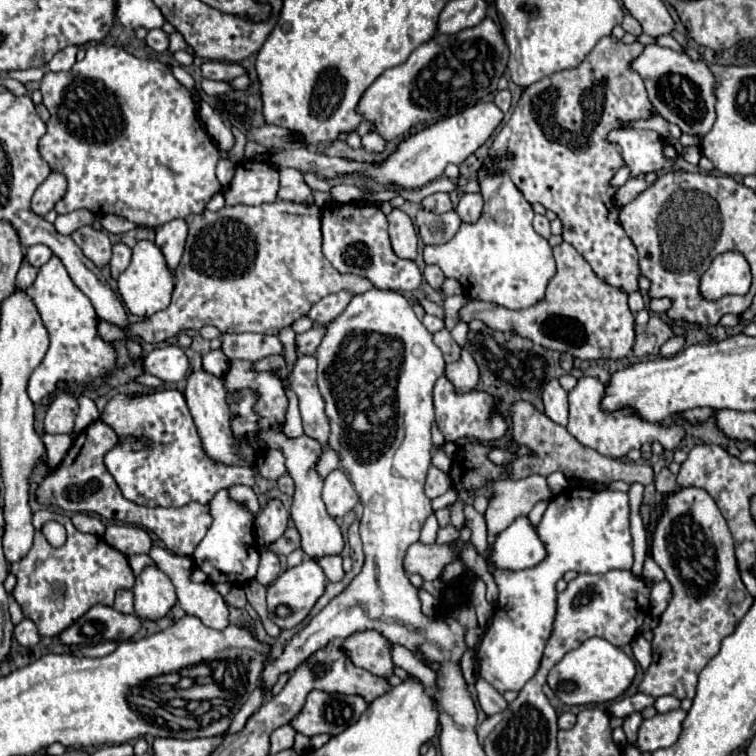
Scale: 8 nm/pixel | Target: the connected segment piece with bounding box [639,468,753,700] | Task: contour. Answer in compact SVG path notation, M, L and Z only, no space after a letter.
M661 468L661 472L655 476L655 486L657 486L657 492L663 496L663 514L653 532L651 556L661 566L667 580L671 582L673 598L667 610L661 614L659 626L653 630L655 634L651 642L653 662L645 672L643 682L639 684L639 692L649 694L653 698L671 694L679 700L683 698L693 700L699 672L719 652L721 640L731 632L735 632L739 620L743 620L743 616L749 612L753 604L753 596L747 592L745 584L741 582L735 552L733 552L731 532L715 500L709 496L709 492L701 488L683 488L681 484L677 484L677 476L669 468Z

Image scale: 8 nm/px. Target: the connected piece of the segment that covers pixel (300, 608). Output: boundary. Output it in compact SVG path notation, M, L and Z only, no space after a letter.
M305 558L299 566L285 570L271 586L267 586L267 614L281 628L295 628L311 612L313 604L325 592L325 574L315 560Z

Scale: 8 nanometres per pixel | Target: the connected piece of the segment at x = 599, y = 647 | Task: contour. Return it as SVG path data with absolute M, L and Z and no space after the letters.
M589 638L579 648L567 652L563 660L549 670L547 684L563 704L601 704L621 696L633 682L635 672L635 662L621 648L615 648L603 638Z

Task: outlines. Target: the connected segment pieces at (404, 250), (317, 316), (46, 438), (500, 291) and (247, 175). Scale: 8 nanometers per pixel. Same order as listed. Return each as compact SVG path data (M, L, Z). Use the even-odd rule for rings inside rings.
M393 208L393 212L387 216L389 220L389 236L393 244L393 252L399 258L415 260L417 256L417 232L411 222L411 218L401 212L399 208Z
M341 290L337 294L329 294L329 296L321 298L309 310L309 318L315 324L327 326L331 320L335 320L335 316L339 316L339 312L343 312L343 308L347 308L347 304L351 302L351 296L355 296L355 294L353 292L347 292L347 290Z
M43 434L43 444L47 448L47 464L51 468L59 466L63 456L67 454L69 446L71 446L71 436L69 434Z
M489 158L487 166L483 166L479 170L479 186L481 186L481 194L485 200L483 206L483 214L475 224L461 224L459 232L445 244L437 244L437 246L425 246L425 264L435 264L443 270L443 274L447 278L455 278L461 282L463 290L465 290L465 280L471 286L471 294L483 302L493 302L499 304L503 308L509 310L521 310L521 308L529 308L535 306L539 300L543 300L545 296L545 288L547 282L555 276L555 260L553 260L553 252L551 246L545 238L541 238L535 230L533 230L533 208L531 204L525 200L525 196L519 192L519 188L515 188L513 180L503 172L497 170L495 166L491 166L493 162L497 162L497 158Z
M243 160L225 190L225 204L259 206L274 202L279 190L279 172L263 160Z

